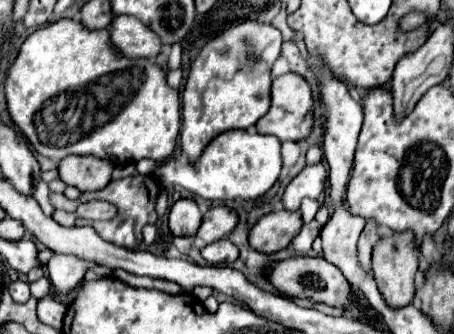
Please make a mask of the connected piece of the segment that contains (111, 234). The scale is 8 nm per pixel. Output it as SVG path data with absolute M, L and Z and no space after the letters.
M134 174L134 176L128 176L128 178L122 178L122 180L114 180L110 182L104 190L98 190L98 192L86 192L86 194L80 194L80 198L76 200L68 200L64 194L58 194L58 192L50 192L50 202L54 208L62 208L62 210L68 210L68 212L76 212L76 208L84 202L90 202L90 200L106 200L106 202L112 202L118 206L118 214L116 218L112 218L110 222L90 222L94 226L94 230L98 232L100 238L104 238L106 242L112 242L116 246L122 246L122 248L136 248L138 246L138 240L142 238L142 228L144 224L154 224L156 222L156 210L154 210L154 202L158 198L158 186L154 182L152 176L142 176L142 174Z

